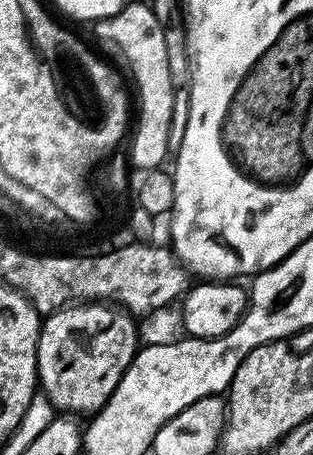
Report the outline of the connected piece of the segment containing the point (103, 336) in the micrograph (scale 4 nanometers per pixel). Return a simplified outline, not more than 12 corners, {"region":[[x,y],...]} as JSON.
{"region":[[104,301],[41,322],[36,377],[57,412],[106,405],[136,356]]}

